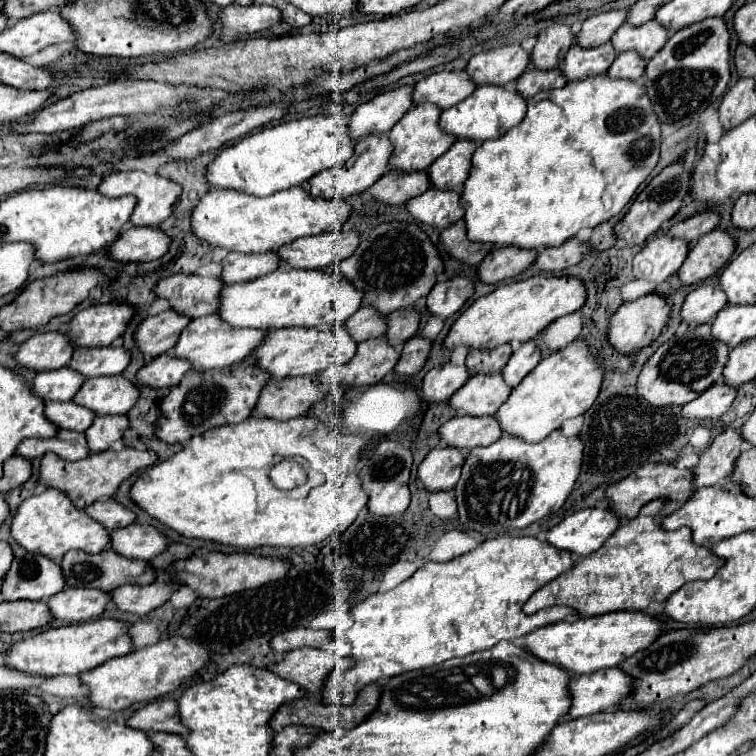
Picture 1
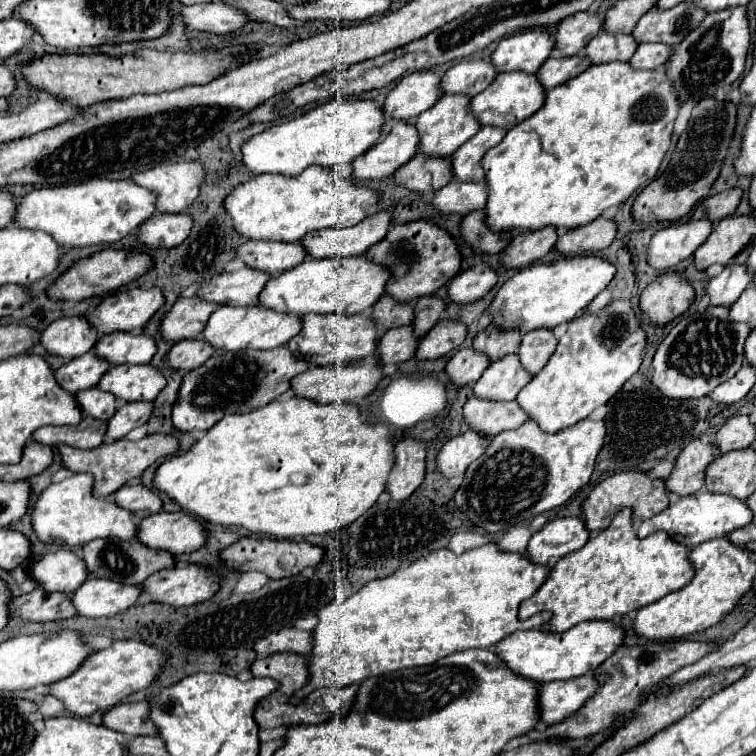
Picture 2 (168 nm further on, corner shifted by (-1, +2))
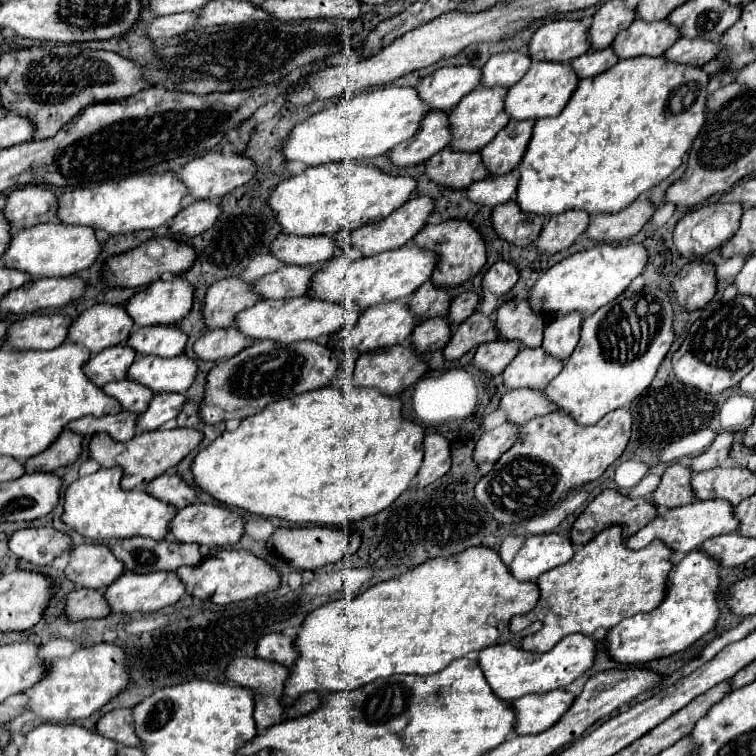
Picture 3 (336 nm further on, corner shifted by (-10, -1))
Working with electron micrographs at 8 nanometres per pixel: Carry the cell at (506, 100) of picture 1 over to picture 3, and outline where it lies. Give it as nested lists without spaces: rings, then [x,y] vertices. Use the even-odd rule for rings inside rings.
[[[534,61],[530,71],[510,87],[506,95],[506,111],[510,117],[522,121],[522,119],[542,119],[542,117],[556,117],[572,97],[580,77],[568,63],[556,63],[556,61]]]

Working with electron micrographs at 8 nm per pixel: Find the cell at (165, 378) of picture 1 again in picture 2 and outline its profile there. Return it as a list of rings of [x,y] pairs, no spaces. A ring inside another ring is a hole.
[[[181,340],[173,344],[173,348],[165,356],[165,366],[173,370],[191,372],[205,364],[213,356],[213,348],[209,344],[203,344],[201,340]]]

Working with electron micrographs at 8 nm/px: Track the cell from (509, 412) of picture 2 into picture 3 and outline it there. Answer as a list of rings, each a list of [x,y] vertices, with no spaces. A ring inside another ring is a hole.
[[[512,389],[502,397],[500,409],[508,413],[510,423],[524,425],[534,417],[556,411],[558,405],[546,399],[544,389]]]

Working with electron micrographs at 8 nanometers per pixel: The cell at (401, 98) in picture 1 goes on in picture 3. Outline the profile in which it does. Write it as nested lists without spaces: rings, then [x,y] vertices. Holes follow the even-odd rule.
[[[472,65],[440,67],[418,83],[420,97],[438,111],[454,109],[464,95],[474,91],[480,83],[482,69]]]

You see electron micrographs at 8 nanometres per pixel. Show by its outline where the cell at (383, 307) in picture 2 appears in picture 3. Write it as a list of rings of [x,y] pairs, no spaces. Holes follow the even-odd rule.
[[[426,281],[414,295],[410,301],[412,311],[418,311],[418,315],[422,319],[430,319],[434,315],[448,315],[452,297],[448,289],[436,287],[432,281]]]

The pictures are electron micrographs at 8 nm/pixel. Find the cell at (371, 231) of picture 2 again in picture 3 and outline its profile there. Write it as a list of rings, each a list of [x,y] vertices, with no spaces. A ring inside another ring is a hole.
[[[420,195],[420,197],[414,197],[408,203],[404,203],[404,207],[396,209],[392,215],[388,215],[388,219],[364,225],[364,227],[360,227],[356,231],[350,231],[350,233],[336,233],[334,239],[338,243],[342,243],[342,247],[346,247],[346,245],[354,247],[364,257],[376,255],[376,253],[382,253],[382,251],[388,251],[388,249],[398,249],[398,247],[410,243],[414,239],[414,235],[420,233],[420,229],[426,225],[432,211],[434,211],[434,199],[426,197],[426,195]]]

